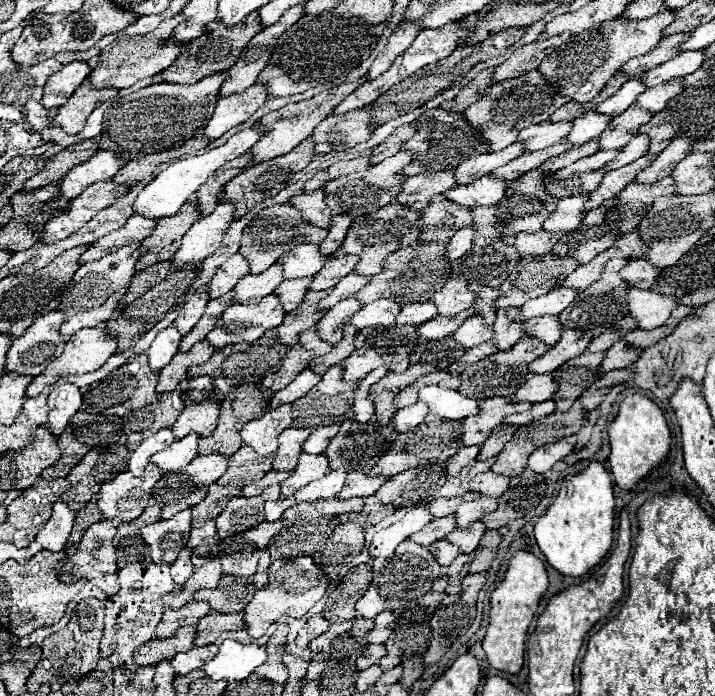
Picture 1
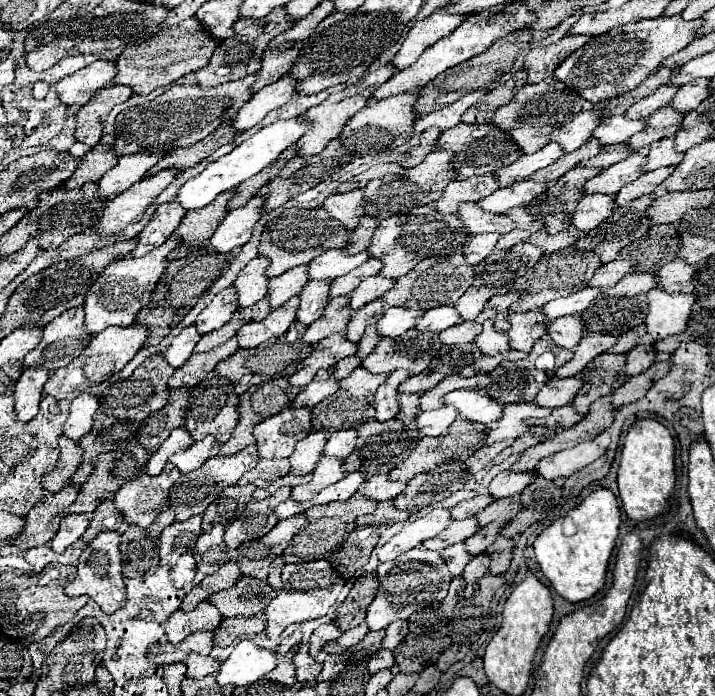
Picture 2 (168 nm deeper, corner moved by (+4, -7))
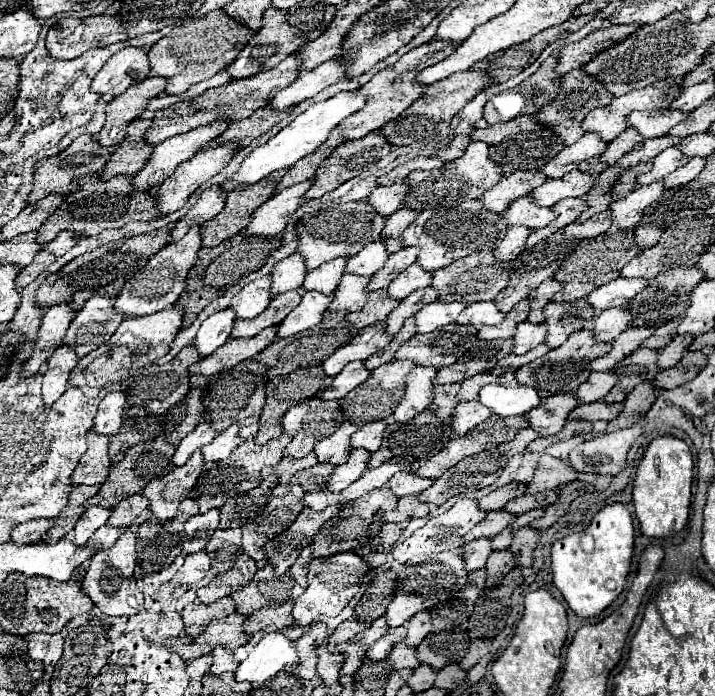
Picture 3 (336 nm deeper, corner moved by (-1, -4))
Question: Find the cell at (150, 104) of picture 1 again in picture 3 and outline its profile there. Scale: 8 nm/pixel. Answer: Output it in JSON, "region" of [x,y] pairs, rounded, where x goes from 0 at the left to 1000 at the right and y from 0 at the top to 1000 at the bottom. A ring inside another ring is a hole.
{"region":[[[413,79],[396,85],[387,96],[376,99],[376,102],[368,102],[362,108],[354,108],[348,114],[329,114],[323,116],[320,122],[312,122],[312,125],[301,125],[301,128],[292,128],[290,134],[273,139],[273,142],[259,142],[231,159],[220,159],[217,168],[214,168],[214,182],[206,188],[206,203],[220,208],[242,194],[250,194],[250,191],[262,191],[267,185],[276,185],[281,180],[292,180],[303,171],[320,171],[320,174],[334,174],[334,171],[345,171],[354,159],[371,154],[387,134],[390,128],[399,128],[404,125],[415,111],[418,111],[418,99],[415,93],[421,93],[421,88],[415,88]]]}

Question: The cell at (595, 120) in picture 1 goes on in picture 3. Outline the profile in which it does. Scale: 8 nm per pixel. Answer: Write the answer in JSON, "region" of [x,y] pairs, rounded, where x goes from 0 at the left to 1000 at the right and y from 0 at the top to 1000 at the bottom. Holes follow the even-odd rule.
{"region":[[[885,159],[877,174],[880,182],[888,182],[899,197],[927,197],[961,168],[964,162],[958,159]]]}

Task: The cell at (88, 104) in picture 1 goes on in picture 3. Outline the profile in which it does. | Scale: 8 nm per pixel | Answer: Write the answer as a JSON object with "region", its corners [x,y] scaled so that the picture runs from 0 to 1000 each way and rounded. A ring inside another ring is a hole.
{"region":[[[208,111],[158,142],[150,151],[150,177],[138,191],[138,205],[147,211],[169,208],[169,203],[175,200],[178,180],[200,165],[211,142],[231,134],[231,122],[234,116],[228,111]]]}

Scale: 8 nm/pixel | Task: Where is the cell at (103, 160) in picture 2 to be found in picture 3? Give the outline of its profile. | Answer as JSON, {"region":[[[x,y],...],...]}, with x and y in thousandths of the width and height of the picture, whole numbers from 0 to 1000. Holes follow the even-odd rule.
{"region":[[[189,171],[180,185],[178,185],[178,197],[175,203],[161,214],[158,226],[152,228],[152,234],[147,237],[141,254],[147,257],[158,257],[164,251],[186,251],[192,249],[192,243],[197,243],[197,237],[203,237],[203,231],[208,231],[217,208],[203,203],[203,191],[211,182],[208,171]]]}

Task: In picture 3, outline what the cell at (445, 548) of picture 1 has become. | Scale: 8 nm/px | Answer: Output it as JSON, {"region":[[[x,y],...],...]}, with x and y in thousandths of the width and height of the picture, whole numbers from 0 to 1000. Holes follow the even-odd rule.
{"region":[[[664,774],[664,777],[656,777],[648,786],[648,795],[650,795],[650,809],[653,809],[653,818],[656,820],[676,818],[681,800],[690,795],[687,774]]]}

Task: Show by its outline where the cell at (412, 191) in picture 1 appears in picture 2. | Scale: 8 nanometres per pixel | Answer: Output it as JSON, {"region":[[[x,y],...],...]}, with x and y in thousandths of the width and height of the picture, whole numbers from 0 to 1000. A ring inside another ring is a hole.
{"region":[[[660,253],[652,259],[629,259],[615,279],[615,287],[607,287],[604,296],[615,307],[635,307],[643,290],[663,290],[697,273],[699,267],[688,253]]]}

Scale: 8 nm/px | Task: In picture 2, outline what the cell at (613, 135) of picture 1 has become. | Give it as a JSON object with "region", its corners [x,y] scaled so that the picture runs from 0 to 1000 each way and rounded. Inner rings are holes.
{"region":[[[923,155],[915,164],[909,164],[906,170],[901,170],[901,178],[906,178],[906,184],[901,184],[901,190],[892,190],[890,195],[881,195],[873,210],[892,218],[895,213],[906,210],[915,201],[923,198],[937,198],[945,193],[945,187],[951,184],[954,175],[954,164],[940,158],[940,155]]]}

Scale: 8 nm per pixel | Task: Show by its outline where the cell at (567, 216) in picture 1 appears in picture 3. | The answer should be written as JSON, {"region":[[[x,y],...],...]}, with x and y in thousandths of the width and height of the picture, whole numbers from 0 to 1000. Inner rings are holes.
{"region":[[[919,260],[919,263],[910,263],[910,266],[891,269],[874,286],[866,286],[866,289],[855,292],[857,323],[863,323],[869,329],[880,329],[880,326],[894,323],[897,315],[899,315],[902,300],[910,292],[916,292],[927,277],[930,277],[930,263]]]}

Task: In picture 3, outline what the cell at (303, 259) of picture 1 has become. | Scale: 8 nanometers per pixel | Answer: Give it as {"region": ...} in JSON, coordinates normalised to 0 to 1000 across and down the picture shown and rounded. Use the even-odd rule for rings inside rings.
{"region":[[[524,346],[519,352],[513,352],[505,364],[488,369],[485,375],[485,392],[497,392],[497,395],[522,395],[527,392],[527,386],[533,386],[538,381],[538,375],[544,372],[544,361],[541,352],[536,346]]]}

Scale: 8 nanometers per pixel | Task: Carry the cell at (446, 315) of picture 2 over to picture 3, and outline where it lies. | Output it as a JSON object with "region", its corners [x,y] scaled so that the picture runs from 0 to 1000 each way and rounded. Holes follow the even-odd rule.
{"region":[[[690,432],[681,435],[659,435],[645,453],[639,464],[648,467],[695,467],[706,458],[706,450],[695,444]]]}

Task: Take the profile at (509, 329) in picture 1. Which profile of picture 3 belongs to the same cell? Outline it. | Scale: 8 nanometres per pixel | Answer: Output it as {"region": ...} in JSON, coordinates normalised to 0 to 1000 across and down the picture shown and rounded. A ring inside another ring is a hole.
{"region":[[[815,430],[801,435],[771,435],[762,441],[762,467],[765,467],[765,487],[762,493],[776,501],[785,499],[799,478],[813,476],[829,461],[838,447],[827,444],[827,438]]]}

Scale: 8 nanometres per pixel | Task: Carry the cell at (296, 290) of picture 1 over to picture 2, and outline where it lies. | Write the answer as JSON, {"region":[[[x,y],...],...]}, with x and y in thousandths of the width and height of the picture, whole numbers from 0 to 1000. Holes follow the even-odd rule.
{"region":[[[434,402],[417,425],[420,448],[414,448],[414,460],[422,466],[434,466],[442,457],[448,457],[453,451],[453,440],[459,434],[459,417],[462,417],[462,402],[459,405]]]}

